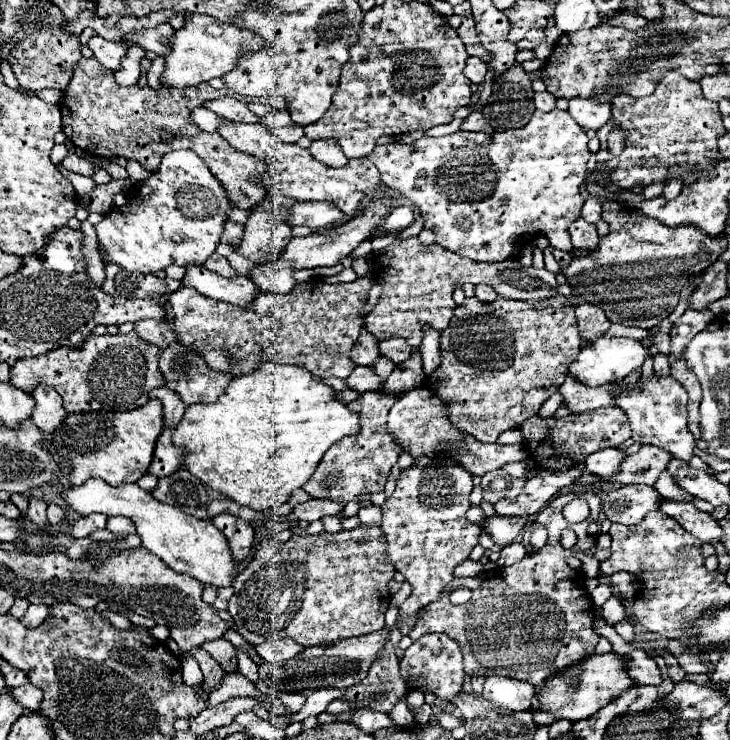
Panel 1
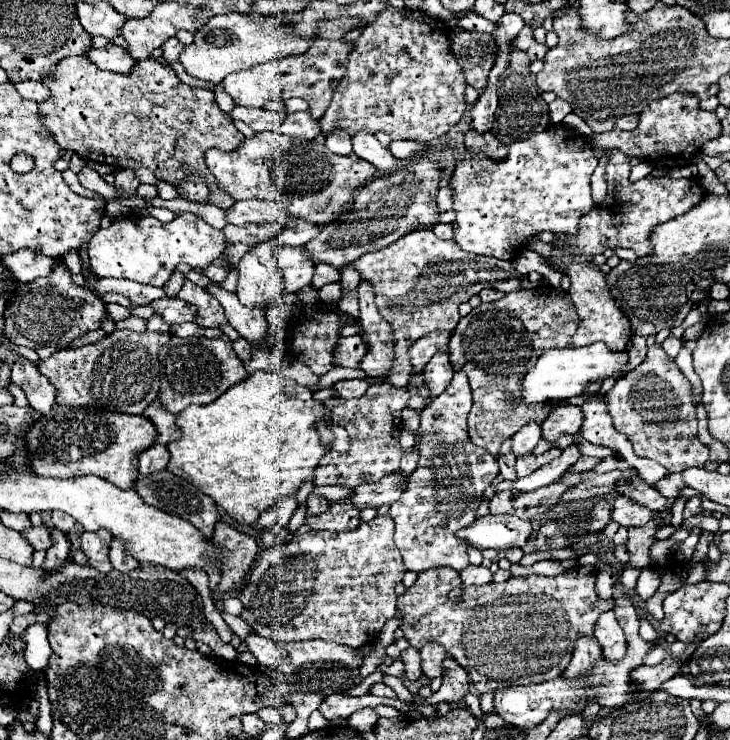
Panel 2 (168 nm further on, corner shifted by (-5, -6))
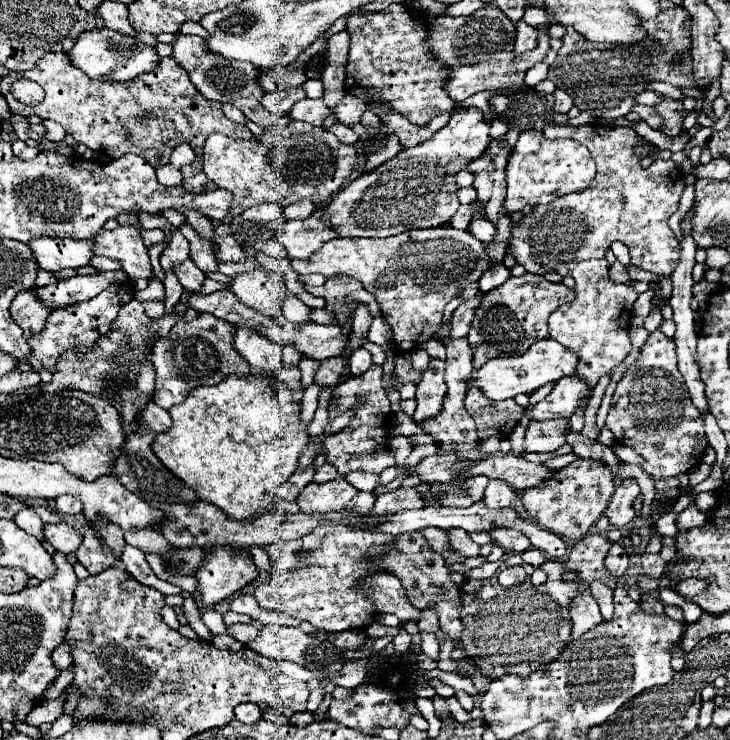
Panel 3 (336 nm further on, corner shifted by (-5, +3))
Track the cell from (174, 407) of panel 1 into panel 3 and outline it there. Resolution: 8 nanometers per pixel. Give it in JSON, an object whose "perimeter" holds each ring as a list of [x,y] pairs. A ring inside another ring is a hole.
{"perimeter":[[[150,402],[144,412],[142,412],[142,420],[144,420],[144,426],[154,430],[154,432],[166,432],[170,426],[172,426],[172,418],[170,418],[170,412],[160,408],[156,402]]]}

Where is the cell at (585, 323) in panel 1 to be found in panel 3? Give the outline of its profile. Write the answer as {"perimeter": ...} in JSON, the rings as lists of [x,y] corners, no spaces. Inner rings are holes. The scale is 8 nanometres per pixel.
{"perimeter":[[[584,124],[578,128],[578,132],[572,138],[584,144],[596,162],[598,172],[596,172],[592,188],[582,190],[582,192],[572,192],[546,206],[538,206],[518,226],[514,224],[514,238],[510,238],[510,254],[514,254],[518,264],[522,264],[532,274],[558,272],[558,274],[570,274],[576,280],[574,304],[558,308],[550,314],[550,320],[548,320],[550,338],[554,338],[562,346],[580,354],[578,378],[588,388],[594,388],[596,382],[604,374],[608,374],[614,366],[618,366],[632,350],[628,328],[630,328],[633,304],[638,298],[638,294],[632,288],[614,284],[608,278],[608,262],[604,258],[604,252],[610,248],[614,240],[620,240],[628,246],[634,266],[652,268],[652,272],[656,274],[670,276],[670,272],[674,272],[678,264],[680,246],[666,222],[678,210],[678,202],[682,198],[686,182],[684,182],[684,174],[678,170],[674,160],[656,158],[650,168],[642,168],[640,158],[632,154],[632,144],[638,142],[638,136],[628,126]]]}

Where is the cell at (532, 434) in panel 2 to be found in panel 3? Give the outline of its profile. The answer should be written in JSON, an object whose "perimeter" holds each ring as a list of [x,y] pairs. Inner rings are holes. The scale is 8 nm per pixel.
{"perimeter":[[[566,376],[558,380],[558,384],[554,384],[552,392],[544,400],[532,406],[530,422],[572,416],[578,406],[578,400],[590,398],[590,394],[592,392],[586,388],[586,384],[582,384],[582,380],[578,380],[578,376]]]}

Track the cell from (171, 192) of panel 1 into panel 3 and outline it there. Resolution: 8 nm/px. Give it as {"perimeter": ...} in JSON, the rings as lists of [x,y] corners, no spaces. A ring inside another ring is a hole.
{"perimeter":[[[126,224],[114,230],[100,230],[94,236],[94,256],[106,256],[116,260],[130,278],[150,278],[152,264],[148,256],[148,244],[144,242],[138,226]]]}

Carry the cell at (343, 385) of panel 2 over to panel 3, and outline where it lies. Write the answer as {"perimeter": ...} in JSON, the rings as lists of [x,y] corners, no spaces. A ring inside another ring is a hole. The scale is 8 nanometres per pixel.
{"perimeter":[[[344,358],[322,360],[320,362],[320,368],[318,368],[316,376],[314,376],[314,382],[322,384],[322,386],[328,386],[328,388],[334,388],[336,384],[344,382],[344,372],[346,372]]]}

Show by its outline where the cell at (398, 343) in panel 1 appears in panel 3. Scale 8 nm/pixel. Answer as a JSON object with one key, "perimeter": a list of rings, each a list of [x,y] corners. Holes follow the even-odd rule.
{"perimeter":[[[354,350],[350,354],[350,374],[360,376],[372,366],[372,354],[368,350]]]}

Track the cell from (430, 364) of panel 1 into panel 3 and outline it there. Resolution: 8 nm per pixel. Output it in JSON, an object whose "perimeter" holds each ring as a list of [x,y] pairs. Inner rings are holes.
{"perimeter":[[[432,358],[428,370],[422,374],[422,382],[418,384],[418,392],[416,392],[418,406],[412,416],[416,424],[420,424],[430,416],[436,416],[442,410],[442,400],[446,396],[444,368],[446,368],[444,360]]]}

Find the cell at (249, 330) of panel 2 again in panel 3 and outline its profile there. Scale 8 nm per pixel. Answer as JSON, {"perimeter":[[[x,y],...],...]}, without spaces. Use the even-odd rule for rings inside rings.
{"perimeter":[[[238,326],[234,346],[244,356],[244,360],[250,364],[254,374],[274,376],[274,372],[282,368],[280,346],[268,336],[262,336],[260,332],[256,332],[254,328]]]}

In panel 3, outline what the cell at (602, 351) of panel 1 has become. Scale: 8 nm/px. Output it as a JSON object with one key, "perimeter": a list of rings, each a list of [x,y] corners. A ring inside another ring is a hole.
{"perimeter":[[[540,340],[528,348],[528,352],[520,358],[494,358],[486,362],[478,372],[470,374],[470,384],[482,388],[482,392],[490,400],[506,400],[516,394],[532,394],[544,384],[558,382],[564,376],[574,376],[578,370],[578,354],[570,348],[564,348],[556,340]]]}

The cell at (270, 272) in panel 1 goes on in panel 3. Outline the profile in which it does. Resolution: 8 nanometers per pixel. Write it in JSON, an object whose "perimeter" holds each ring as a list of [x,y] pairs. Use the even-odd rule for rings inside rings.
{"perimeter":[[[316,210],[306,220],[286,222],[284,230],[278,234],[278,238],[286,246],[290,260],[308,260],[312,256],[312,252],[322,248],[328,240],[336,238],[336,234],[322,220],[322,210]]]}

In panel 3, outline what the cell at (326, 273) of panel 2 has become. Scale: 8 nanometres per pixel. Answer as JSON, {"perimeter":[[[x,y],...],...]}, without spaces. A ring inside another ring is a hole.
{"perimeter":[[[452,226],[410,230],[388,238],[336,238],[316,250],[308,262],[290,262],[298,274],[348,274],[360,280],[378,300],[382,316],[394,332],[394,344],[404,352],[430,340],[442,322],[444,306],[492,268],[484,244],[474,240],[470,232],[454,230]]]}

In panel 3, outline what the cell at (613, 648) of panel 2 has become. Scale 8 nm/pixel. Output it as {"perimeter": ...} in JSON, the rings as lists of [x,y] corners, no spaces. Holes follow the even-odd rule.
{"perimeter":[[[592,584],[590,586],[590,592],[594,594],[598,606],[600,606],[600,612],[602,612],[602,620],[608,622],[612,620],[614,616],[614,604],[612,604],[612,590],[604,584]]]}

